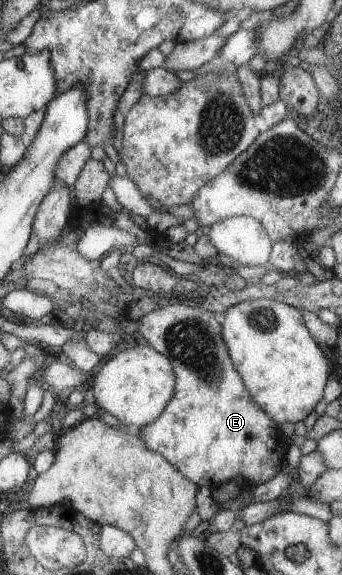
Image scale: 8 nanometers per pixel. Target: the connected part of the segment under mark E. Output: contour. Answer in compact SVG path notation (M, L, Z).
M172 303L169 304L169 306L159 307L157 310L151 311L143 316L143 318L140 318L139 322L137 322L137 330L139 330L139 336L137 336L137 338L139 338L141 342L153 347L157 352L160 352L171 361L176 376L173 398L169 401L169 404L167 404L161 416L151 424L140 429L140 437L145 443L145 446L149 450L159 453L163 458L166 458L187 480L194 482L198 487L206 486L213 492L215 492L221 484L235 479L236 476L241 476L243 482L248 482L249 485L251 484L254 487L271 480L277 472L286 465L286 438L279 429L279 425L252 399L241 375L233 366L228 348L222 337L221 316L214 312L203 310L202 308L191 308L191 306Z

